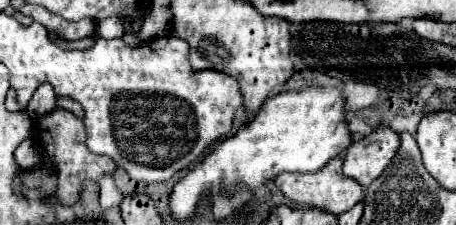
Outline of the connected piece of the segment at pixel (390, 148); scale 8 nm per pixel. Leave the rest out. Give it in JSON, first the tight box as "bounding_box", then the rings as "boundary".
{"bounding_box":[343,125,399,187],"boundary":[[[381,125],[365,139],[355,141],[347,149],[343,161],[343,173],[361,183],[363,187],[369,187],[391,163],[393,155],[397,153],[397,147],[399,147],[399,135],[391,127]]]}

